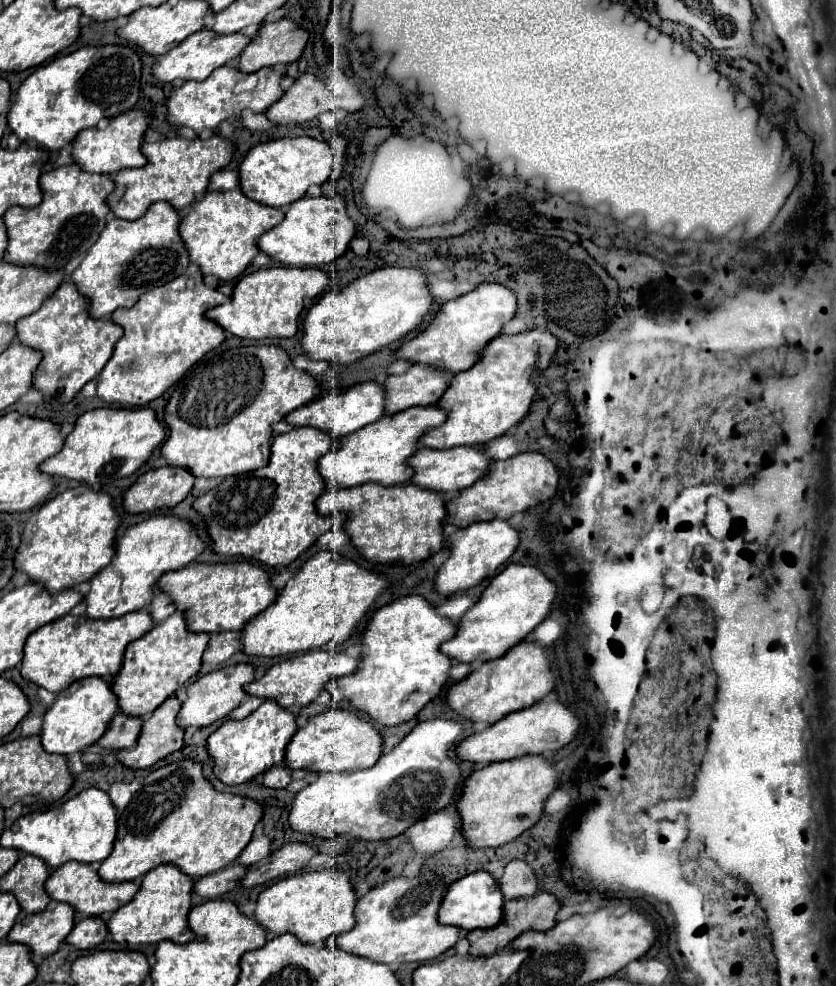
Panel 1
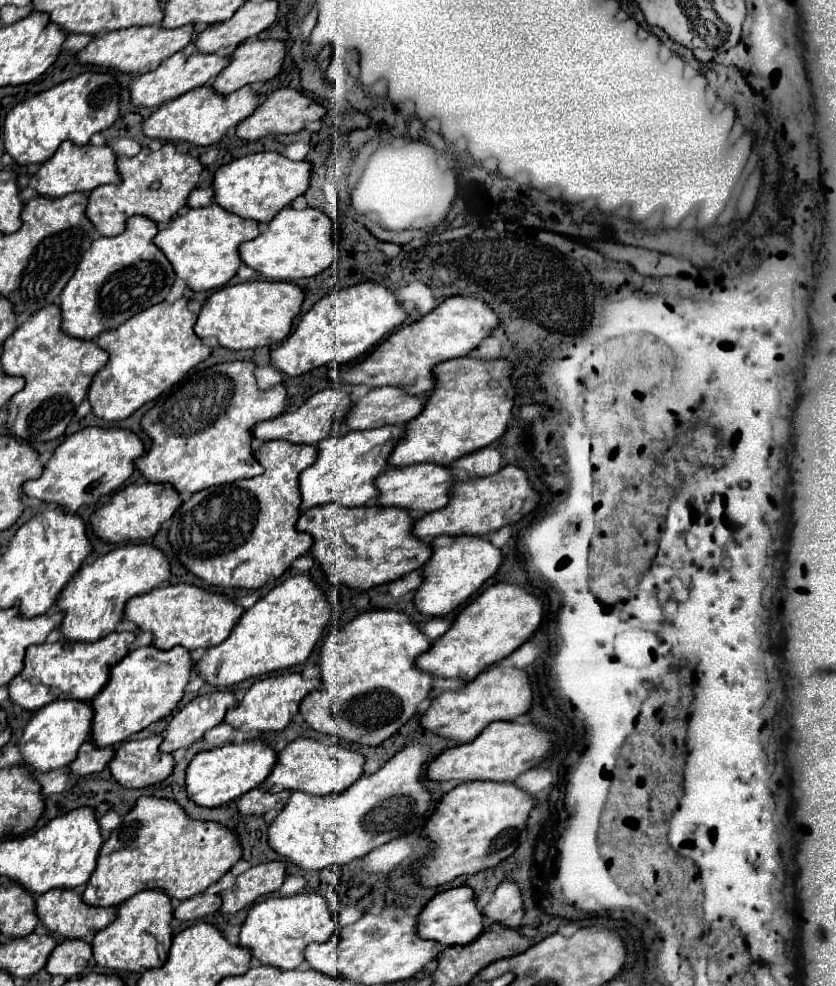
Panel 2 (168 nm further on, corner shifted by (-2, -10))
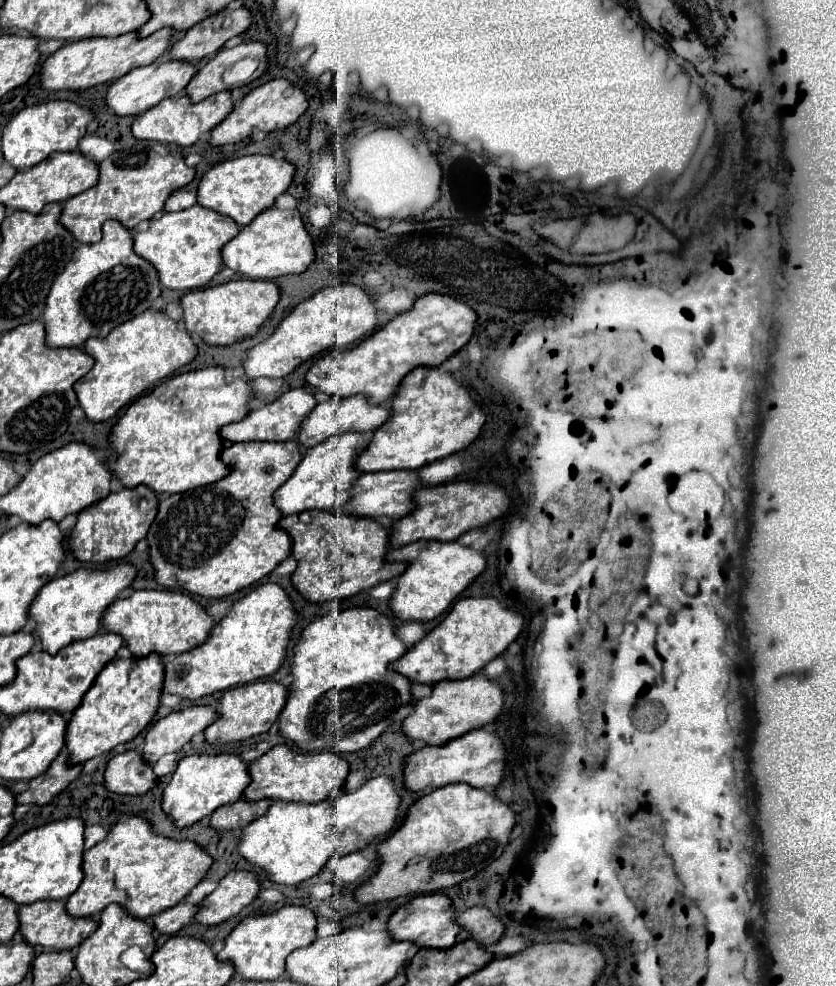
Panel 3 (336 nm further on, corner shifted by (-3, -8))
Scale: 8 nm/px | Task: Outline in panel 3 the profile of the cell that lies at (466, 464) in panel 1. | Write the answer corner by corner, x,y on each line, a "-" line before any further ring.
391,470
391,472
369,472
361,474
355,484
351,486
351,498
347,502
347,512
351,516
359,518
369,518
375,520
381,525
390,527
391,523
397,518
403,518
413,510
413,500
411,494
415,488
419,488
417,472
411,470

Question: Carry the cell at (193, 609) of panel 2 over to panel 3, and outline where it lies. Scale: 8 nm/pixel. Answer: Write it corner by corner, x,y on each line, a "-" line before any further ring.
135,590
127,598
119,598
103,612
103,628
107,632
119,634
129,648
131,656
169,656
189,652
191,648
203,644
209,636
215,620
195,602
189,594
169,592
169,590

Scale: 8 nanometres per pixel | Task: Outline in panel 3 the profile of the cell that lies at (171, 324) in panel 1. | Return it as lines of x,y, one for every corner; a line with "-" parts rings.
143,312
135,316
135,320
127,320
127,324
115,328
115,332
109,332
105,338
87,340
83,350
91,354
95,364
75,382
73,390
85,416
93,422
113,418
123,406
153,388
155,382
171,376
197,356
197,346
187,330
163,312

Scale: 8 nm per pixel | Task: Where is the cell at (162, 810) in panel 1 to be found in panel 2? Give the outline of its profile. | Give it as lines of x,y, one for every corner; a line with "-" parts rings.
142,796
104,842
98,870
82,898
92,906
120,906
140,890
160,888
176,900
186,900
218,882
240,858
240,836
228,826
196,820
176,800

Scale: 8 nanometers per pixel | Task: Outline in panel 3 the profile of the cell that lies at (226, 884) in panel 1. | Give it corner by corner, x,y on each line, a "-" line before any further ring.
179,902
177,906
169,908
167,912
161,912
159,916
151,918
153,928
161,934
175,934
179,928
183,928
191,922
191,916
195,916
195,908
197,906
193,906
193,904

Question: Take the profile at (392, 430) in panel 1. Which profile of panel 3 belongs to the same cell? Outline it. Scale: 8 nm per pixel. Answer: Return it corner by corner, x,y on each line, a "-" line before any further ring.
337,434
327,438
325,442
317,444
315,448
309,448
303,454
303,460
297,464
291,478
273,494
273,504
277,510
287,514
299,514
305,510
329,510
335,512
349,500
351,484
357,480
361,472
353,468
353,462
357,460
359,452
367,448
371,434

